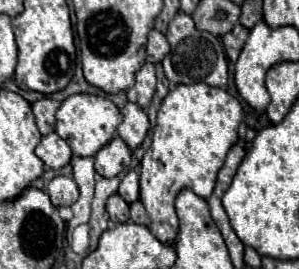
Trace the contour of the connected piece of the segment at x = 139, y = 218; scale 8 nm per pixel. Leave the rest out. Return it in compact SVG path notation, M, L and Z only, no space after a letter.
M141 201L131 203L131 221L139 223L139 225L149 225L151 223L151 219L149 219L149 215L147 215L147 211L145 211Z

